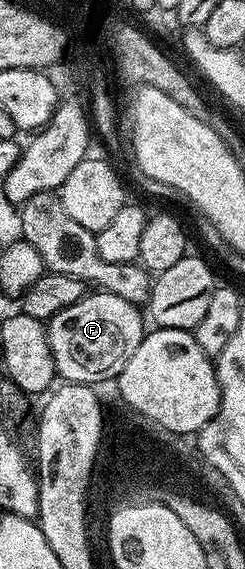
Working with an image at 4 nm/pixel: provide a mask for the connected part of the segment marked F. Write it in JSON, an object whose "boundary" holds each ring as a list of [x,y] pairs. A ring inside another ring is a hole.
{"boundary":[[[106,291],[91,292],[77,303],[65,307],[65,311],[57,311],[46,326],[56,374],[64,382],[95,387],[98,381],[118,378],[133,351],[137,351],[145,336],[145,328],[140,306],[121,299],[121,295]]]}

